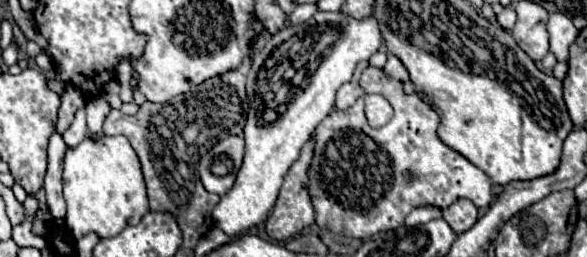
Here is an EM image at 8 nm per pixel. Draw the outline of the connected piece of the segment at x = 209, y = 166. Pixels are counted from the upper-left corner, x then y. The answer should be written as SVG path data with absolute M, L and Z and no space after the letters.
M227 136L217 142L199 164L199 176L207 192L223 196L231 190L237 170L243 164L245 140L241 136Z

